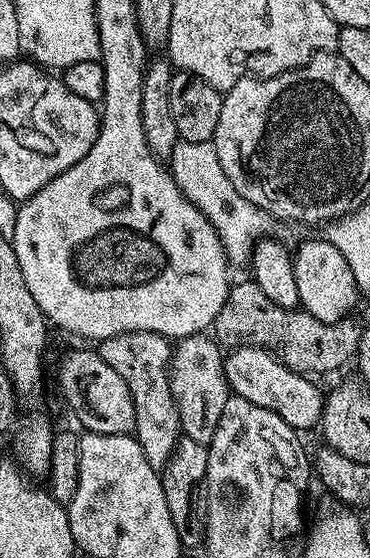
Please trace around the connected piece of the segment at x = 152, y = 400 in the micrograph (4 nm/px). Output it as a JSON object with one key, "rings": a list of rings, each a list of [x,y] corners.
{"rings":[[[129,331],[116,337],[108,337],[97,344],[98,355],[116,373],[120,373],[128,393],[132,393],[132,405],[136,409],[136,425],[133,434],[138,440],[140,449],[155,467],[165,467],[174,446],[178,444],[182,422],[176,409],[176,401],[170,392],[170,372],[172,370],[172,343],[165,335],[151,331]]]}

